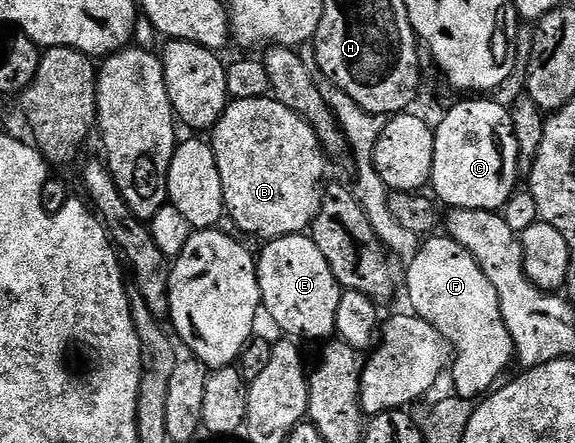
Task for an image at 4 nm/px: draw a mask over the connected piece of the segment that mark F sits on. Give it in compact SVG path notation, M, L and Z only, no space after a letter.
M430 236L419 245L417 256L406 269L406 290L410 293L413 313L439 330L452 347L452 370L457 397L478 400L495 389L498 377L514 358L514 341L504 324L500 300L489 274L483 270L474 255L470 254L449 236Z

